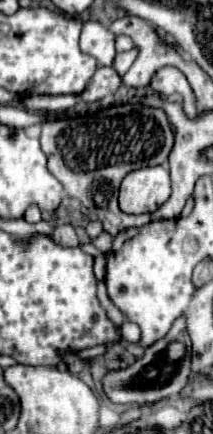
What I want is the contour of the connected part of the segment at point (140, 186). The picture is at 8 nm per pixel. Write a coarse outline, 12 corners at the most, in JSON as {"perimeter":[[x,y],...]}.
{"perimeter":[[169,169],[125,175],[119,207],[153,213],[171,195]]}

